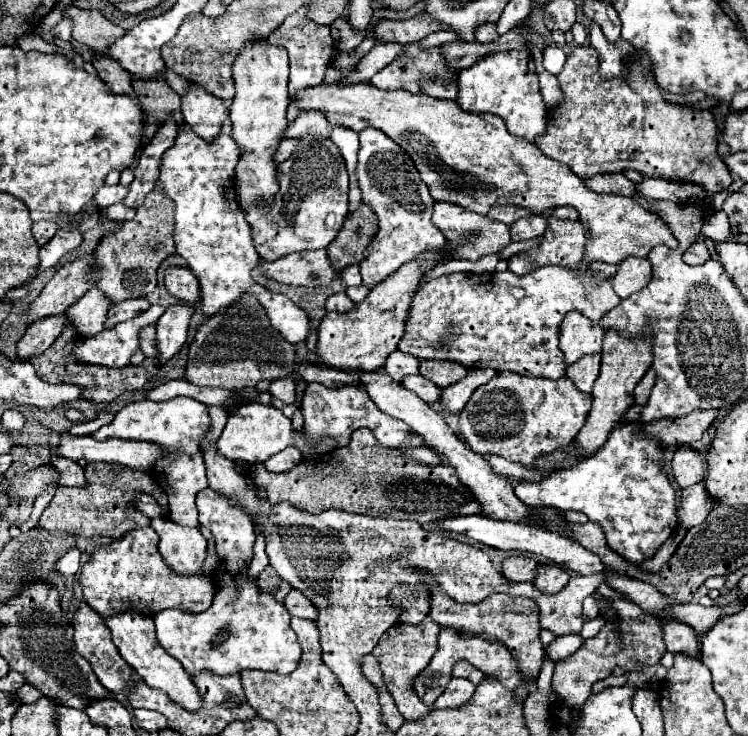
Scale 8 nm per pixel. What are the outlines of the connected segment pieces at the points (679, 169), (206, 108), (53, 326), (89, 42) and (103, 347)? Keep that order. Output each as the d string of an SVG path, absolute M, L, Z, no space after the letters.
M578 47L574 49L562 73L558 75L560 87L564 91L564 101L552 111L548 111L548 129L542 137L536 139L536 145L542 149L544 155L550 159L566 163L580 179L590 179L598 173L616 173L624 169L636 169L638 173L654 179L668 179L680 183L694 183L700 185L706 195L716 195L728 191L732 185L730 169L724 165L722 157L718 155L718 123L710 111L694 111L684 105L666 103L660 87L656 85L654 77L650 77L652 63L650 59L640 53L632 61L632 71L626 77L602 81L598 75L598 55L592 47Z
M192 85L186 95L182 95L182 115L188 127L204 141L214 141L222 133L222 125L228 119L228 105L206 93L204 89Z
M64 315L46 317L44 321L36 321L28 325L24 337L16 345L16 355L20 361L30 361L32 357L38 357L52 345L52 341L62 333L66 321Z
M66 5L62 13L72 19L74 41L86 45L92 51L106 49L126 33L122 27L110 23L98 11L84 11L84 9L78 9L76 5Z
M152 305L148 311L140 313L132 321L124 321L112 329L104 329L96 333L96 337L86 337L84 341L80 339L74 345L74 357L86 365L124 367L140 349L140 329L144 329L146 325L154 325L160 315L160 307Z

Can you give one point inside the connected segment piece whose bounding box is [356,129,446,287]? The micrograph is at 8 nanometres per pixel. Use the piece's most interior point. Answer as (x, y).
(391, 187)

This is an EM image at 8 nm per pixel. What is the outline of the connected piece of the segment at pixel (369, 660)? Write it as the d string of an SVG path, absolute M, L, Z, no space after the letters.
M366 655L362 659L362 673L368 677L368 681L372 681L374 685L384 685L382 677L380 677L380 667L378 661L372 655Z

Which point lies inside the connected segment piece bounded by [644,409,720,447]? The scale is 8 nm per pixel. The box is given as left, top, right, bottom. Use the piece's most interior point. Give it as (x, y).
(684, 430)

